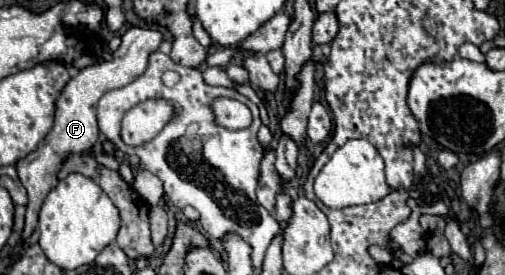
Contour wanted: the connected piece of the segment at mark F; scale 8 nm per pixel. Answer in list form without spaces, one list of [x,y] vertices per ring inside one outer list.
[[[138,25],[138,27],[130,27],[124,35],[122,35],[122,43],[120,47],[112,53],[110,61],[94,61],[94,65],[80,69],[62,89],[60,97],[56,99],[56,117],[54,117],[54,127],[52,131],[44,137],[42,145],[38,145],[38,149],[34,153],[30,153],[28,157],[24,157],[22,161],[16,163],[18,169],[18,177],[22,181],[22,185],[28,191],[28,205],[26,205],[26,227],[22,237],[26,239],[38,225],[38,211],[46,199],[46,195],[50,193],[50,189],[56,187],[58,183],[58,171],[62,169],[64,159],[70,153],[88,153],[90,149],[94,149],[94,145],[98,143],[98,121],[96,121],[96,107],[100,97],[106,91],[112,89],[120,89],[124,85],[128,85],[130,81],[138,79],[146,65],[148,65],[148,55],[152,51],[156,51],[162,43],[162,31],[158,27],[146,27],[146,25]]]

